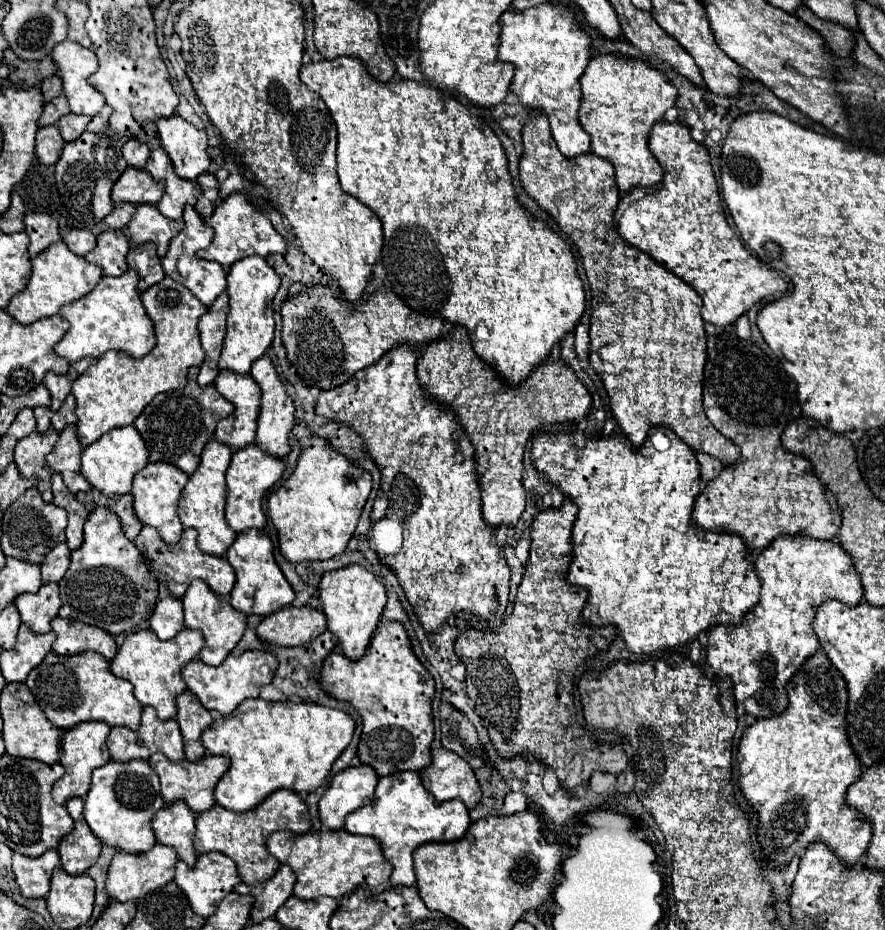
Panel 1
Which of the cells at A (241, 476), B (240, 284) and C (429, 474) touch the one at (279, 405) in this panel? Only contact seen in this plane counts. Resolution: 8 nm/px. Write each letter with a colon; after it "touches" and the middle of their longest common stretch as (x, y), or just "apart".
A: touches (266, 453)
B: touches (253, 363)
C: apart

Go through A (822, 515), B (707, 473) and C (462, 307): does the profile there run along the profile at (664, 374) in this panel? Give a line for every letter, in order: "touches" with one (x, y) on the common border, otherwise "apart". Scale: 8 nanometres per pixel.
A: touches (706, 415)
B: touches (712, 456)
C: touches (569, 242)

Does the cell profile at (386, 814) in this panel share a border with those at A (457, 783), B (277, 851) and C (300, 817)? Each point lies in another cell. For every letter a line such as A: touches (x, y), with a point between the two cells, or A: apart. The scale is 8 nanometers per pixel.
A: touches (435, 796)
B: touches (378, 848)
C: apart

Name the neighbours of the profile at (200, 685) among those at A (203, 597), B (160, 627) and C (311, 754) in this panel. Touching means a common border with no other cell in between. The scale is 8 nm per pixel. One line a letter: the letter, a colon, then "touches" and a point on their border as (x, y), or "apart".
A: touches (214, 665)
B: apart
C: touches (241, 703)

